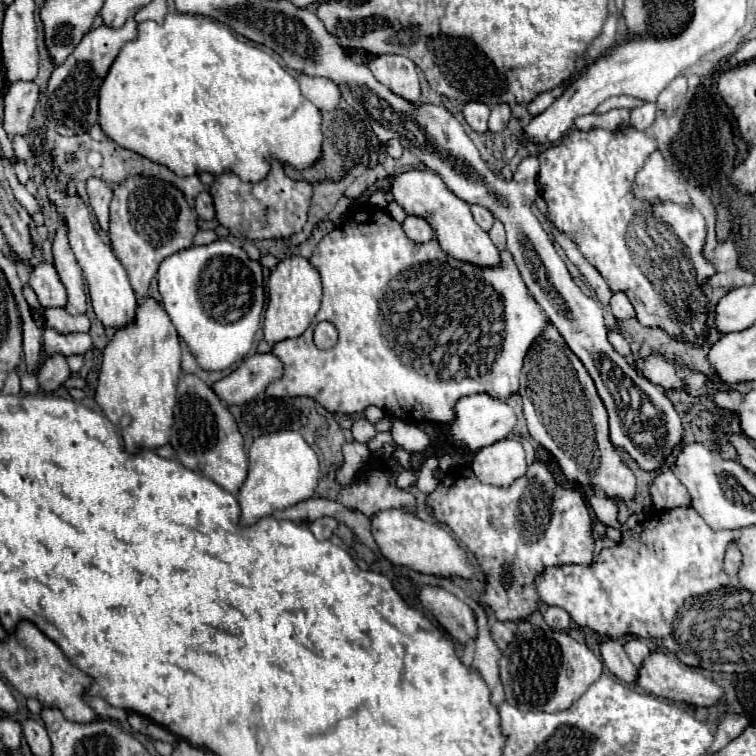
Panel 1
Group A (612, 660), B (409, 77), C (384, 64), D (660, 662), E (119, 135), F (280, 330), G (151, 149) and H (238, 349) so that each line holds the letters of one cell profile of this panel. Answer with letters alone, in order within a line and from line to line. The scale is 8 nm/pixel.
A
B C
D
E G
F
H

